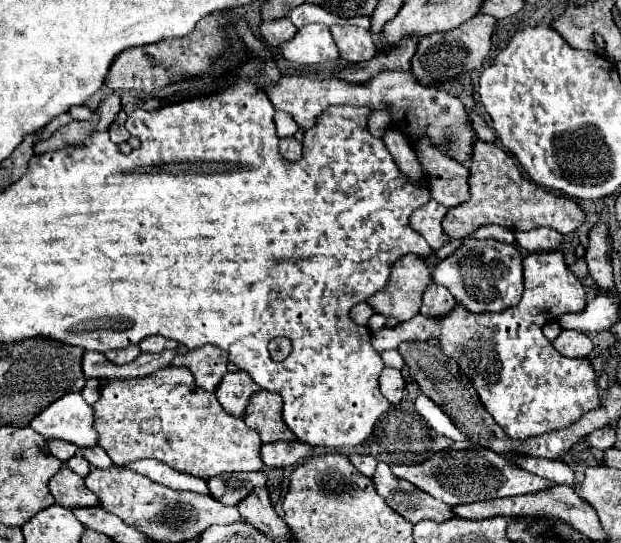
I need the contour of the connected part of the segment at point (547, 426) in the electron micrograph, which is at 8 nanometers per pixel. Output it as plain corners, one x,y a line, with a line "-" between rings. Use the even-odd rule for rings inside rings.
562,252
532,253
524,258
524,295
516,307
500,313
470,313
462,303
456,303
446,317
416,315
392,329
374,331
372,347
382,353
404,341
436,339
438,347
458,363
460,375
470,379
484,409
506,435
510,439
528,439
568,427
584,413
600,407
590,361
560,355
542,335
546,321
556,321
562,313
582,311
584,305
584,287
566,267

